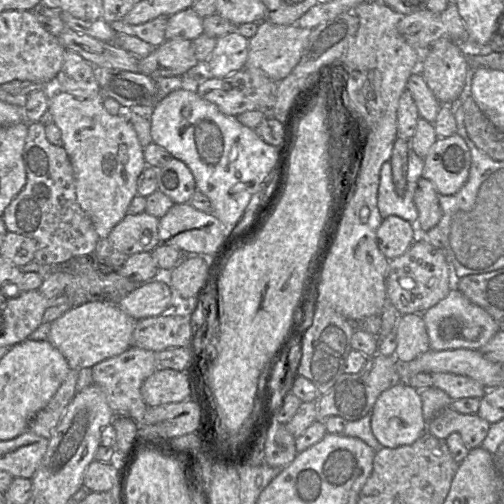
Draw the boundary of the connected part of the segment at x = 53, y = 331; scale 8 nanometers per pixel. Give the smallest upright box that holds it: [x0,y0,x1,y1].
[48,301,136,369]

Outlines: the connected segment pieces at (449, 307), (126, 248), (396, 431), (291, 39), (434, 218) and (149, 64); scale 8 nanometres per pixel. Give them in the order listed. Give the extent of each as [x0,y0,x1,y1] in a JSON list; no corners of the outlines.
[[422,287,500,350],[106,212,159,256],[371,382,425,448],[246,20,311,81],[413,177,442,232],[138,38,200,79]]

